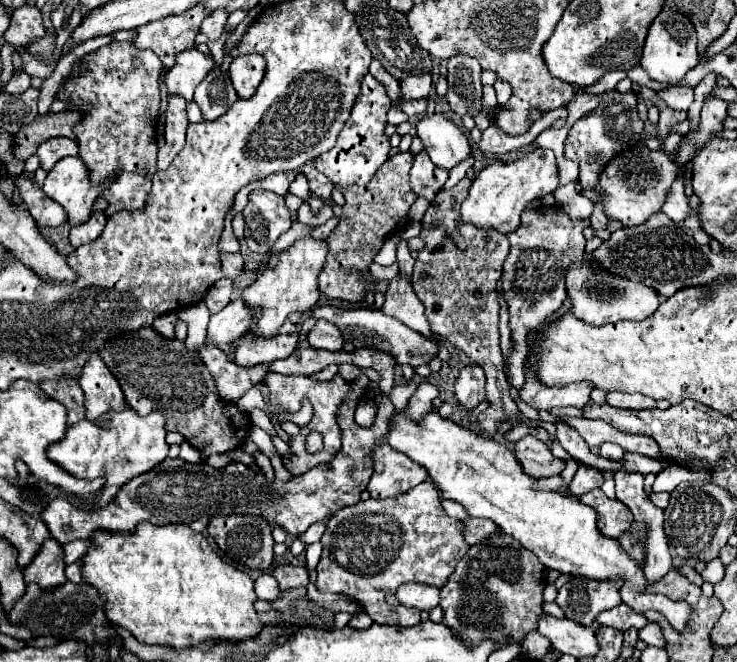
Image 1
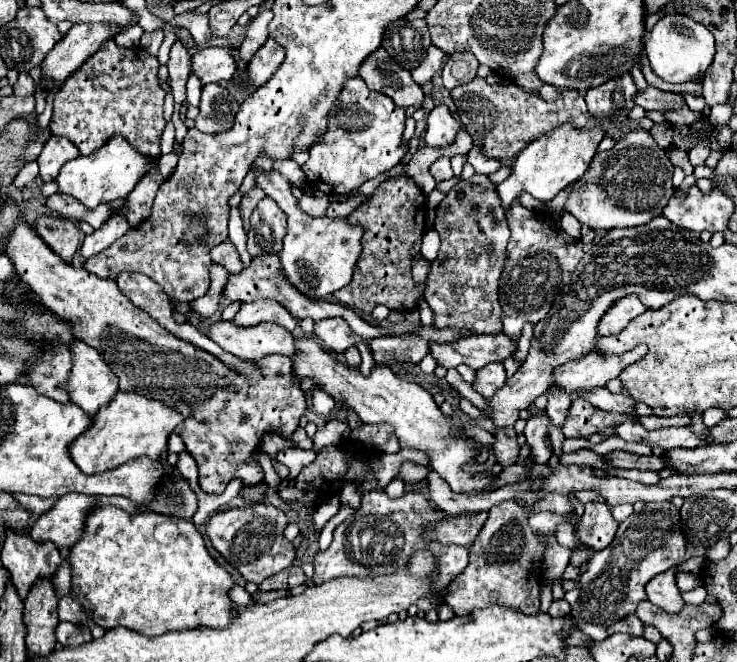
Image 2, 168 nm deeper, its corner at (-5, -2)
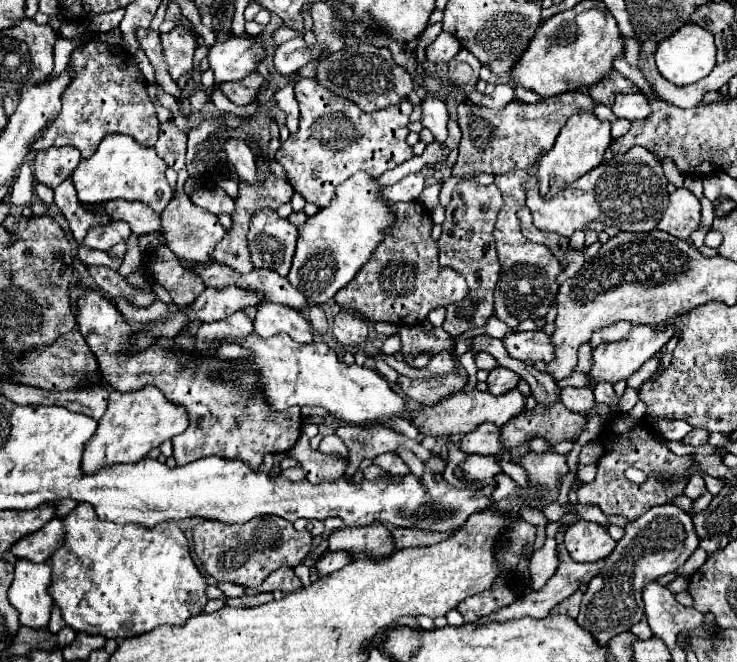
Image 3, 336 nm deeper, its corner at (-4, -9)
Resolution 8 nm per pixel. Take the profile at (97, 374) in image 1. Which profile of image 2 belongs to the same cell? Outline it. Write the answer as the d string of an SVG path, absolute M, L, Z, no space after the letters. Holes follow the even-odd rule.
M82 340L72 342L72 372L68 392L74 404L94 418L118 394L118 378L100 354Z

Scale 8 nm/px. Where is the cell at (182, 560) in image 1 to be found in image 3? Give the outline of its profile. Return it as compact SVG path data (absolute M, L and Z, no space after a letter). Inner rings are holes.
M79 503L63 519L65 535L63 545L51 553L51 585L49 595L61 609L65 623L89 635L103 635L107 639L127 639L161 625L183 625L187 619L197 615L207 603L205 587L207 579L199 573L191 559L189 543L175 521L165 521L153 529L141 525L119 525L101 521L93 515L89 503Z

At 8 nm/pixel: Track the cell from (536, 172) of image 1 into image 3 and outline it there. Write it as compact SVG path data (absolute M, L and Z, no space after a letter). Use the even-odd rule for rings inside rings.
M589 111L575 113L567 121L567 125L561 129L561 133L559 133L553 149L539 157L539 163L537 163L537 179L539 179L541 193L545 195L549 191L549 177L551 175L559 177L565 183L573 183L581 175L585 175L587 171L591 171L593 167L601 165L603 163L603 155L605 155L605 151L607 151L609 145L611 145L611 123L609 121L599 121Z

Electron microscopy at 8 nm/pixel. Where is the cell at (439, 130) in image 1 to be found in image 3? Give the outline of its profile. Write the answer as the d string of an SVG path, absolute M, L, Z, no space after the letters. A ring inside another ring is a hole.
M427 95L425 99L421 99L421 125L425 129L429 129L435 137L437 143L443 143L447 139L447 107L441 99Z

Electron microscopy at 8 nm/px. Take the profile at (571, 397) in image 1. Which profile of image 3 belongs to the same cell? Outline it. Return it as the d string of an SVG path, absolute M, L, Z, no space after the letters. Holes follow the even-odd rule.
M635 323L629 331L629 337L623 341L615 341L615 343L603 343L593 351L593 369L589 373L591 381L599 383L599 381L621 381L621 379L629 379L647 359L651 359L671 337L673 337L675 329L669 327L659 327L659 325L639 325Z

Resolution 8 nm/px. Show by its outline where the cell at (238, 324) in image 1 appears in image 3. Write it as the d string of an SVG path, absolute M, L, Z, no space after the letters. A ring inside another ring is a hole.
M263 303L263 305L259 305L253 325L255 325L257 335L261 335L261 337L273 337L277 333L287 333L297 343L311 343L311 341L315 341L313 327L307 321L307 317L301 311L293 311L293 307L281 307L279 303Z

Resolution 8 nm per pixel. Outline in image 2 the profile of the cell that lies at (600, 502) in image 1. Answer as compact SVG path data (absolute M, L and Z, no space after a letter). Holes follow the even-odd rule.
M588 502L584 506L584 514L576 532L586 546L594 550L604 550L614 540L616 530L618 530L618 522L612 518L608 504Z

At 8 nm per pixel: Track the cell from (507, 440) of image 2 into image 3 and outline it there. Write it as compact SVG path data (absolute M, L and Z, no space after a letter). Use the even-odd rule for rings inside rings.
M481 423L477 431L471 431L469 435L463 435L459 441L459 449L463 453L477 453L477 455L497 455L501 453L501 435L499 427L493 427L493 423Z

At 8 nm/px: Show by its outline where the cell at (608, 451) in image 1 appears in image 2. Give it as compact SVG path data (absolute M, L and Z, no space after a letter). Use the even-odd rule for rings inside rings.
M670 568L666 572L660 572L646 584L646 596L652 604L666 612L678 612L682 608L682 596L676 586L676 568Z

